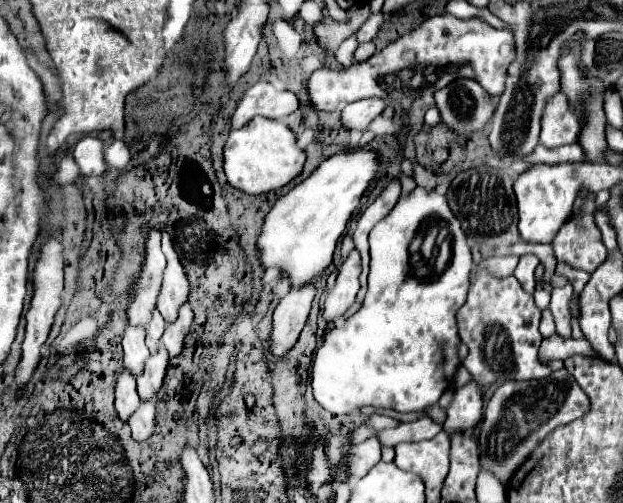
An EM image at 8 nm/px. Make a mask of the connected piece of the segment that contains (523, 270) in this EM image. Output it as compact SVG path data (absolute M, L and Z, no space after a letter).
M522 255L518 261L518 267L514 271L514 277L524 285L524 291L534 293L536 289L536 279L534 279L534 269L540 265L536 255Z

